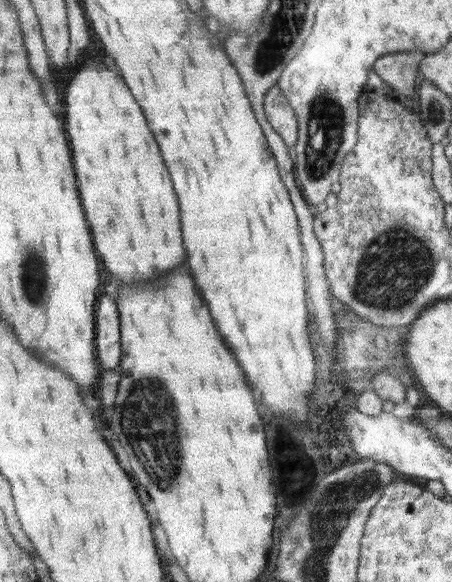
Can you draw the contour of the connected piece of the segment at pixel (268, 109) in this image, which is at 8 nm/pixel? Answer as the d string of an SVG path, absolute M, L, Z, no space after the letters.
M276 85L270 89L265 100L265 112L268 122L276 133L284 138L288 147L295 147L299 138L298 120L294 109L290 107L282 89Z

